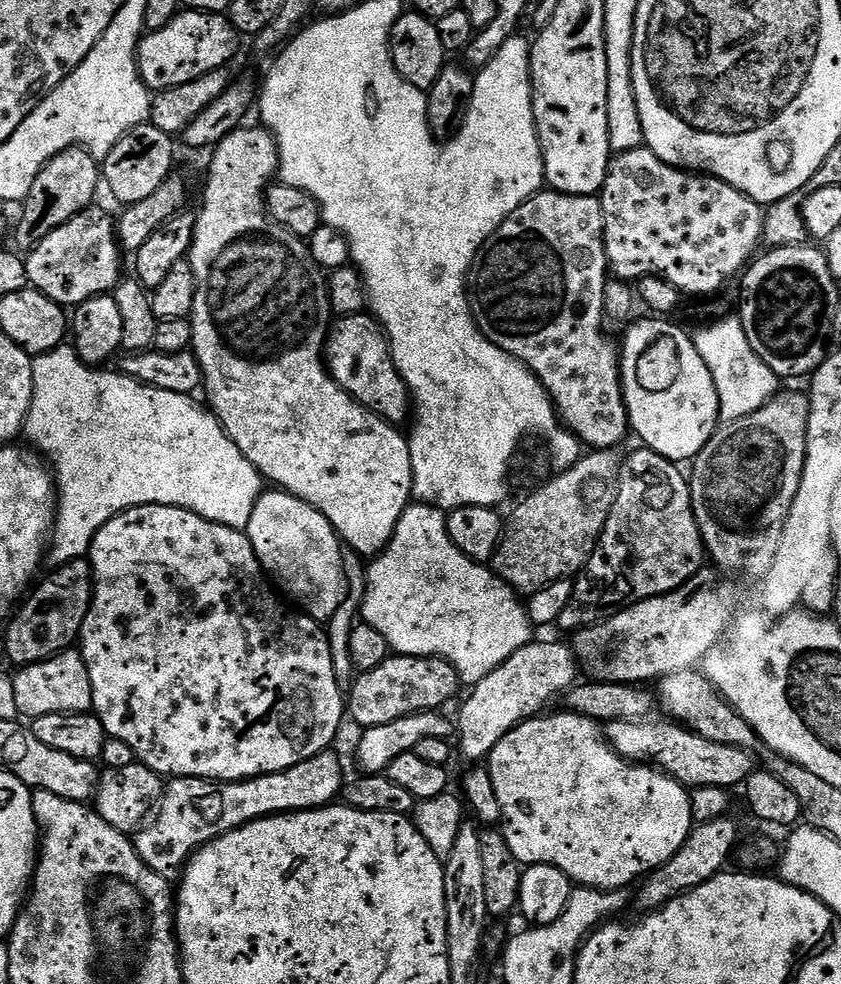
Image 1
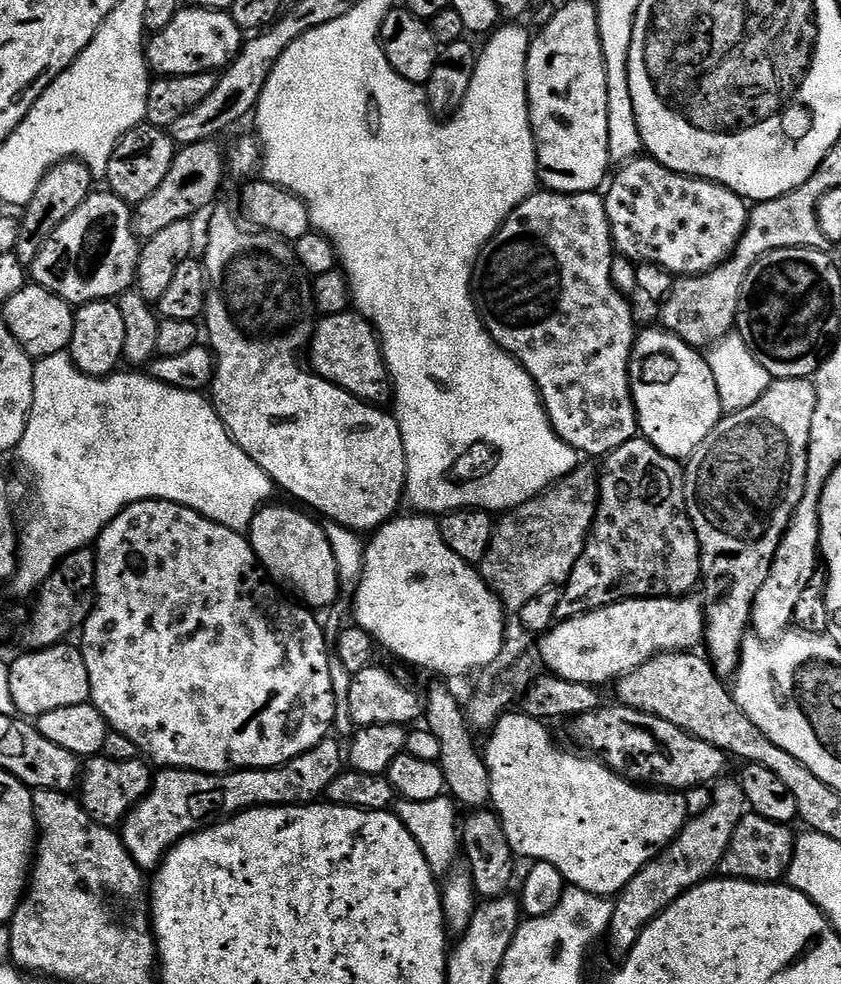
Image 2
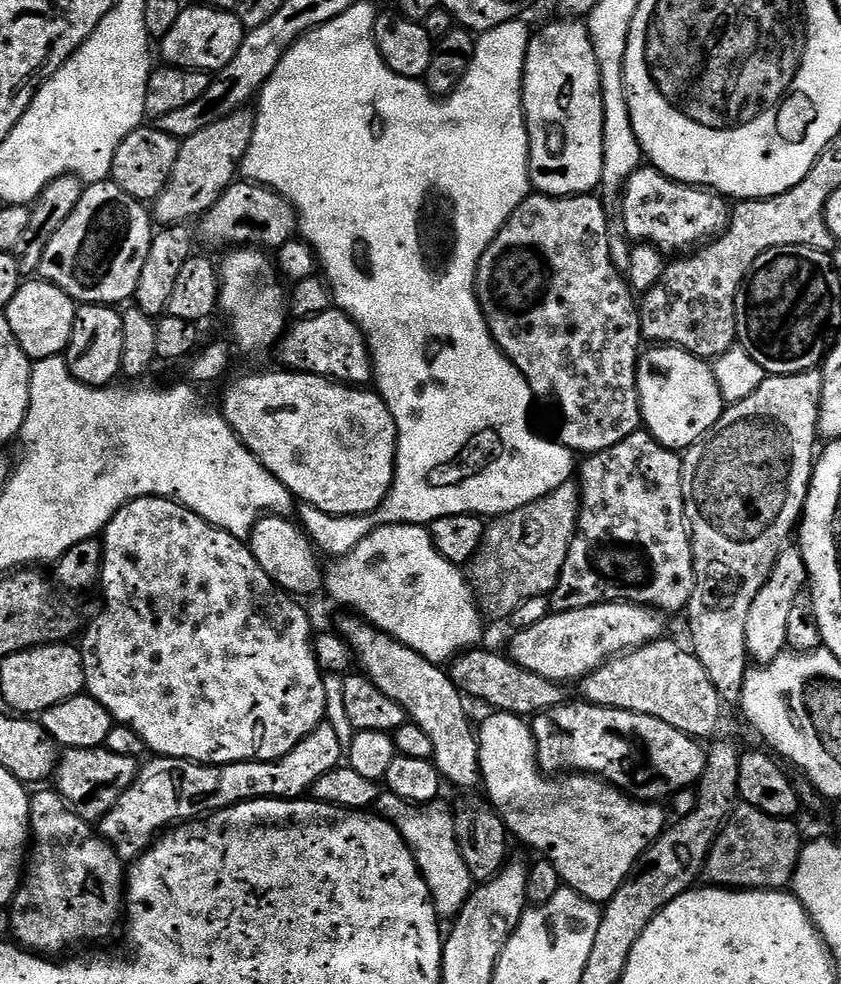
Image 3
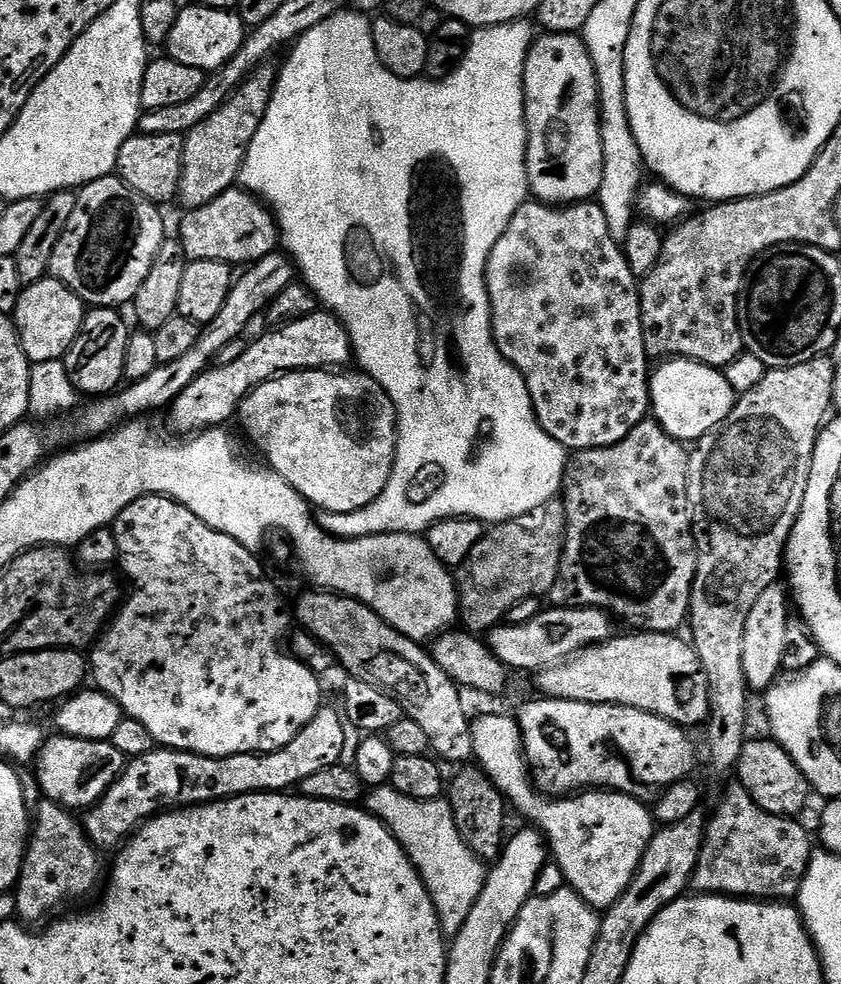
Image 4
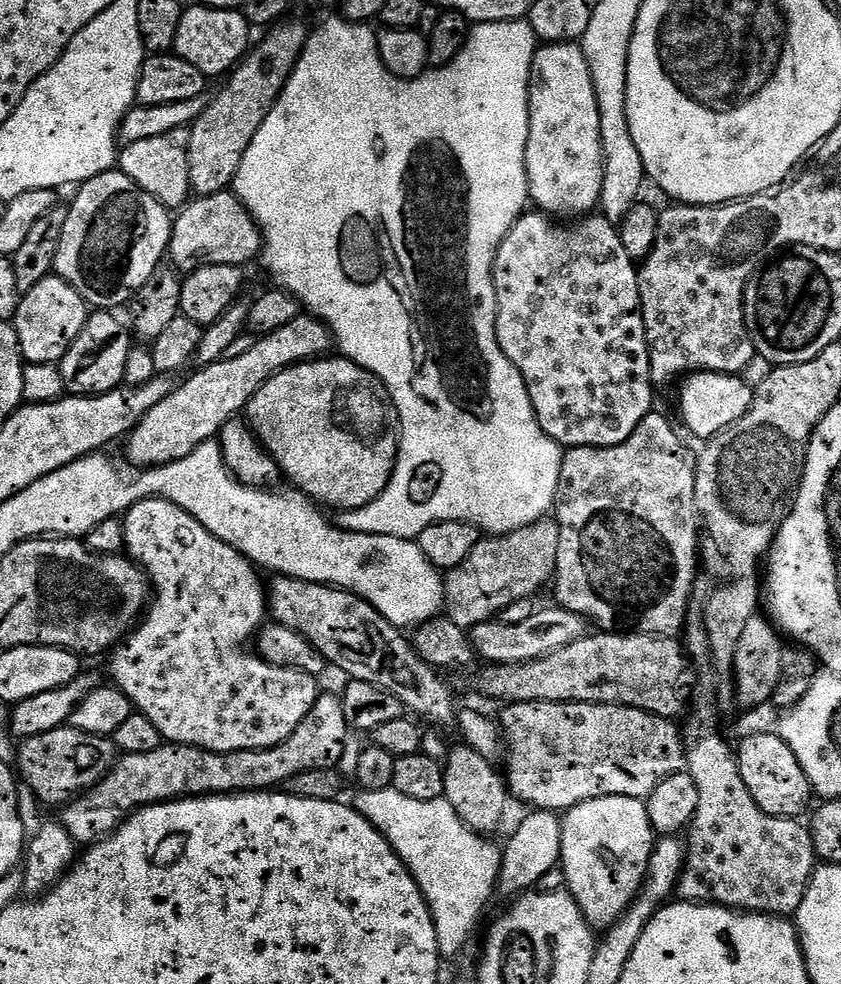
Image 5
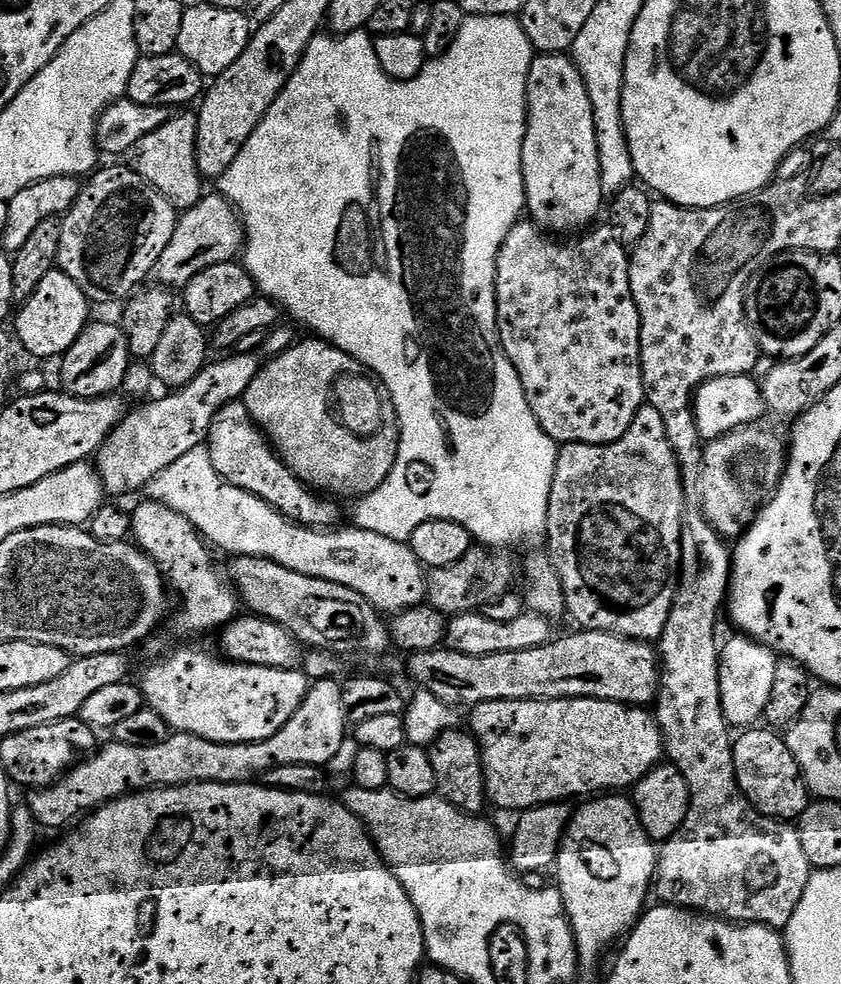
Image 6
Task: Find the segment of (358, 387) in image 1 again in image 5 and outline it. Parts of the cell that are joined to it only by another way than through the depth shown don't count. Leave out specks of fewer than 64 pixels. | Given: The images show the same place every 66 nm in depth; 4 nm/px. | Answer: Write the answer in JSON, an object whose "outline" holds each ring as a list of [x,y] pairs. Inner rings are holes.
{"outline":[[[301,314],[298,318],[294,318],[294,322],[281,326],[279,330],[274,330],[274,334],[259,337],[256,345],[247,354],[197,367],[195,369],[197,372],[189,380],[184,380],[181,384],[179,381],[173,387],[172,392],[166,394],[166,398],[162,398],[162,402],[158,402],[158,406],[154,406],[154,410],[150,410],[150,414],[146,414],[138,422],[138,426],[128,433],[126,445],[128,444],[129,458],[134,463],[140,464],[136,466],[159,466],[186,458],[207,440],[216,440],[222,426],[226,426],[226,422],[237,419],[247,409],[248,403],[252,401],[256,391],[274,373],[280,372],[284,368],[291,368],[294,364],[302,364],[306,360],[327,357],[331,353],[328,352],[331,348],[334,348],[334,337],[331,330],[328,329],[328,325],[323,324],[321,320],[311,314]]]}

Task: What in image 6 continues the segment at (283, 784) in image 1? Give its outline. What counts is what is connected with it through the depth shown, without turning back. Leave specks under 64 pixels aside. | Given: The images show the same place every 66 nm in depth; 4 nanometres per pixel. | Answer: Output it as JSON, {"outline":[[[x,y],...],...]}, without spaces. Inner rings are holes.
{"outline":[[[318,680],[309,687],[302,706],[269,740],[253,744],[215,744],[206,738],[191,736],[185,732],[169,735],[162,746],[122,746],[115,742],[101,747],[91,756],[72,765],[50,788],[36,790],[27,797],[27,804],[37,825],[44,828],[64,828],[83,821],[85,817],[121,796],[134,792],[147,792],[153,788],[179,788],[182,784],[246,784],[263,778],[270,770],[280,766],[326,766],[341,749],[346,737],[346,721],[342,710],[342,687],[336,680]]]}

